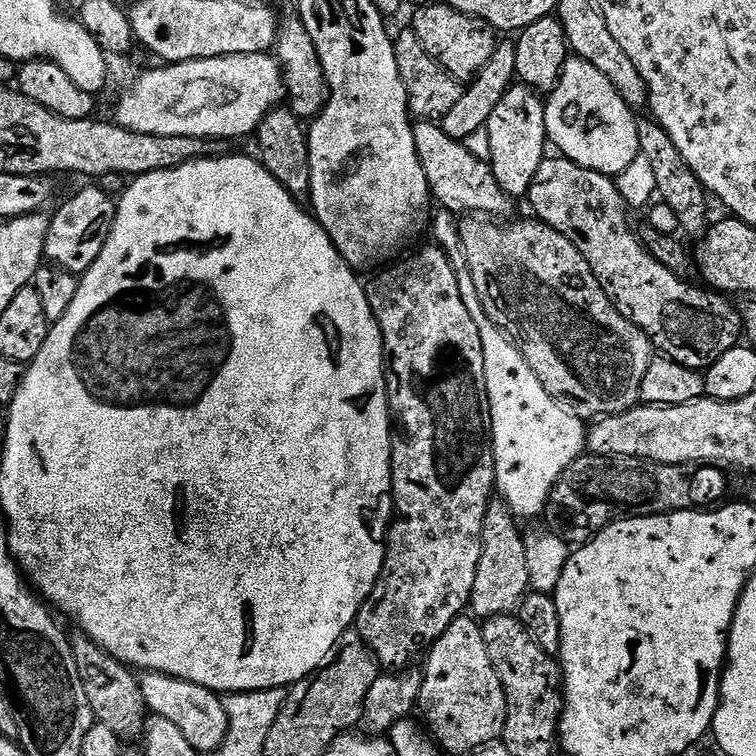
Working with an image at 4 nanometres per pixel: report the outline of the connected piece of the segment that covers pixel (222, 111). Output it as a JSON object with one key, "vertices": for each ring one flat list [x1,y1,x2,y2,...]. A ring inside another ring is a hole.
{"vertices":[[268,52,187,60,156,67,160,68,152,68,145,76,138,77,136,85,116,104,115,123,126,130,155,136,172,134,181,138,232,142,239,136,251,137,268,112,275,109,286,96,284,73,280,71,280,64,276,61,275,55]]}

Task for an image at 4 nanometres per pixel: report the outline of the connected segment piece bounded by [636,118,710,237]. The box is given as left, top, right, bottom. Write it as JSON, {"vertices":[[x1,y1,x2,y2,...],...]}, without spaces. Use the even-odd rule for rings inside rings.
{"vertices":[[651,118,637,119,639,148,642,156,650,161,653,167,655,186,657,195,664,203,674,210,679,231,689,232,690,235,699,237,708,231,710,219,708,220,708,193,705,191,697,176,690,166,683,161,682,154,678,153,678,148,671,141,670,136,662,130,659,123]]}

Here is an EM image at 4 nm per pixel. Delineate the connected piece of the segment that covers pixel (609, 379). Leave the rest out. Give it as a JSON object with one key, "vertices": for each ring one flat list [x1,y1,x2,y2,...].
{"vertices":[[479,214,465,215,459,221,462,250,466,250,466,262,470,262,470,278,474,278,474,287,478,290,478,298,482,298,484,313,512,339,512,344,520,351,522,358,526,358,526,362,530,362,530,370,534,370,534,374,538,374,538,382,542,382,542,386,546,386,546,394,550,394,567,411,573,412,581,420,592,422,605,416,621,416,623,412,637,407,641,403,642,378,646,378,646,370,650,370,650,362,654,355,650,338,638,326,630,323,612,305,612,300,606,294,606,290,602,290,598,278,594,278,594,270,590,270,590,262,586,262,586,258,582,258,582,254,578,254,574,242,570,242,570,238,558,234,558,230,554,230,549,224,535,218,520,220,513,228,503,228,500,224,503,223,499,219]]}

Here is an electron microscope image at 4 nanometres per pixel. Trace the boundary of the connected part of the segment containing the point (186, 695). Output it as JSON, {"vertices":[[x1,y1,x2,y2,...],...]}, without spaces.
{"vertices":[[140,672,138,679,142,698,146,702,149,713,174,722,174,726,182,730,186,742,190,742,190,746,194,746,198,754,204,752,212,754,218,746,222,746,226,738,228,719,224,701,217,693,206,690,202,686,194,686,194,682,186,682,157,672]]}

